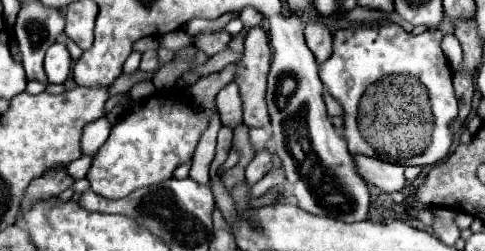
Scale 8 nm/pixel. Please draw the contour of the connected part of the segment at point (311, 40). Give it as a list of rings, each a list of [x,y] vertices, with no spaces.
[[[309,22],[307,24],[305,44],[313,52],[313,56],[319,64],[325,62],[331,56],[331,42],[333,42],[333,38],[323,24],[319,24],[319,22]]]

